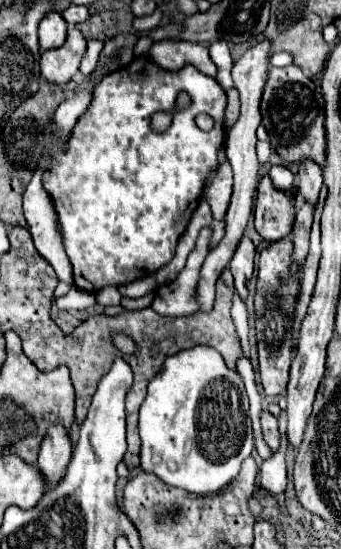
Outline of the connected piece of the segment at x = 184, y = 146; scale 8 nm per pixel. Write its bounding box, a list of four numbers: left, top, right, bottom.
[42,56,226,294]

